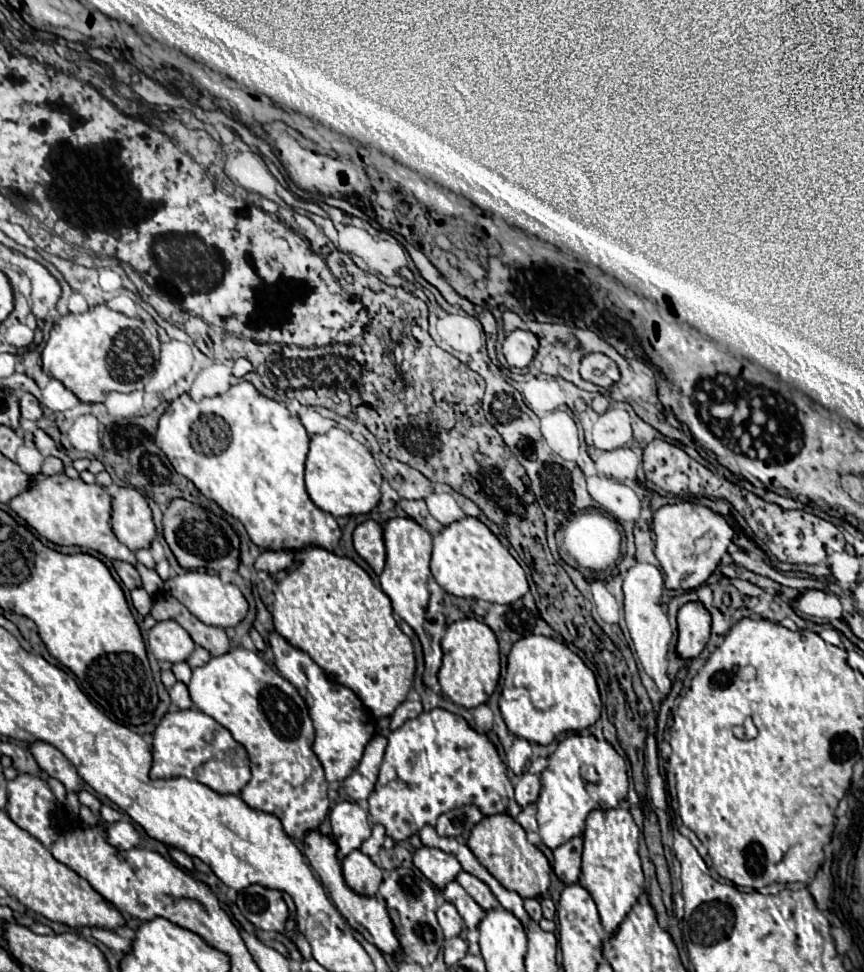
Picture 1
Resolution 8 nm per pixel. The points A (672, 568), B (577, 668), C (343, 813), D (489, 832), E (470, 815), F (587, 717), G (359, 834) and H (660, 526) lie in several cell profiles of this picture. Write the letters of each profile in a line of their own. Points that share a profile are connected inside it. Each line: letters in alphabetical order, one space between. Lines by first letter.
A H
B F
C G
D
E

